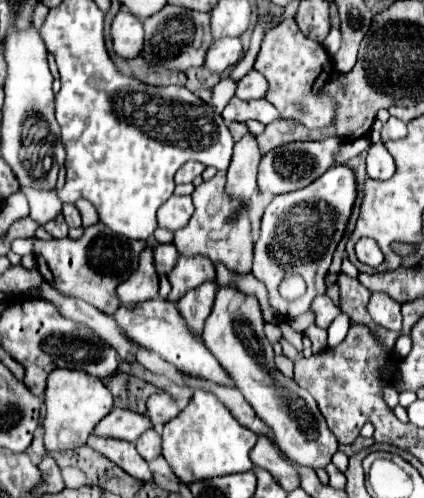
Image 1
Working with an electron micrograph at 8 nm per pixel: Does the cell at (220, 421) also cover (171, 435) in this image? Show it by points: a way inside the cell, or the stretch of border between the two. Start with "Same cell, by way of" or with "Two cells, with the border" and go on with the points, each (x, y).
Same cell, by way of (194, 427)

